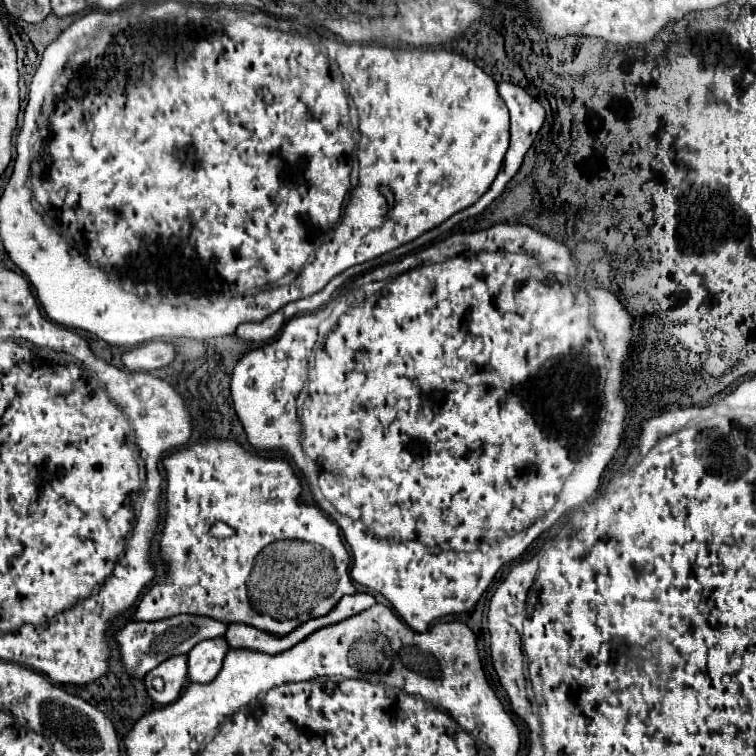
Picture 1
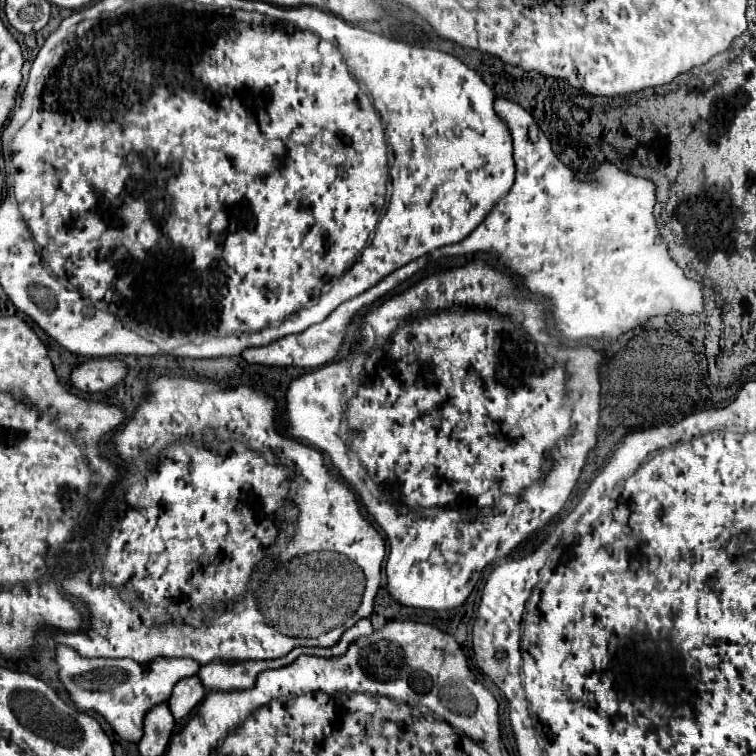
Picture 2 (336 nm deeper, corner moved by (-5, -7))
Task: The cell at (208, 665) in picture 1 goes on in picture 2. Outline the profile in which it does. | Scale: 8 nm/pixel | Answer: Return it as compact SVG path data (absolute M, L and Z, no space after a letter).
M190 677L178 683L172 691L172 697L168 699L168 707L174 721L178 723L186 719L194 711L194 707L202 701L202 697L204 697L204 687L202 683L198 683L198 677Z

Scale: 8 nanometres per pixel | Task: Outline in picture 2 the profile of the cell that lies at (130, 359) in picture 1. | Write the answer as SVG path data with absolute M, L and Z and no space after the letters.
M92 359L72 369L70 381L76 389L96 393L120 383L126 375L126 365L116 359Z

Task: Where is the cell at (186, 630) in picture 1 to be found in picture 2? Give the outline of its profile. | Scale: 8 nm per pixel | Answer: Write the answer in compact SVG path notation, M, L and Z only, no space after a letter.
M56 645L56 665L58 679L68 691L74 707L84 713L100 713L114 733L128 743L138 743L142 739L142 723L146 713L152 707L166 703L172 687L180 679L196 675L200 669L192 659L156 659L146 667L132 663L132 659L86 659L66 645Z

